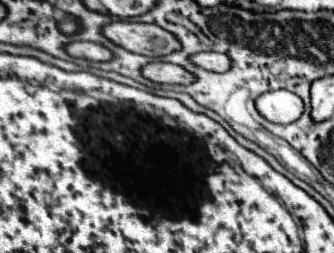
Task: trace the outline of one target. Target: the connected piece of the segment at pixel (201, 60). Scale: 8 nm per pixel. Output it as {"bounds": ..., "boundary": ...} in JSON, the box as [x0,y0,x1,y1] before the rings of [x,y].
{"bounds":[190,52,232,72],"boundary":[[[218,52],[192,54],[190,62],[204,68],[204,70],[210,70],[210,72],[226,72],[230,68],[230,64],[232,64],[226,54],[218,54]]]}

